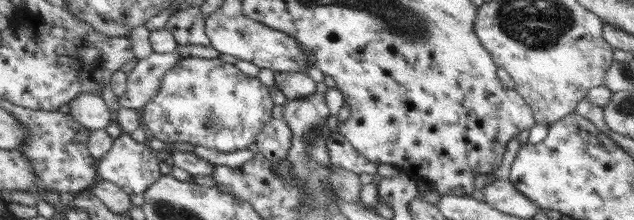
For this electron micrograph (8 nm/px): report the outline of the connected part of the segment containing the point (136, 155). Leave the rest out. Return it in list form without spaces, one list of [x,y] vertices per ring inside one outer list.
[[[123,134],[114,141],[114,147],[98,163],[102,180],[119,185],[125,192],[144,195],[163,177],[162,160],[153,155],[145,142],[135,141],[131,134]]]

